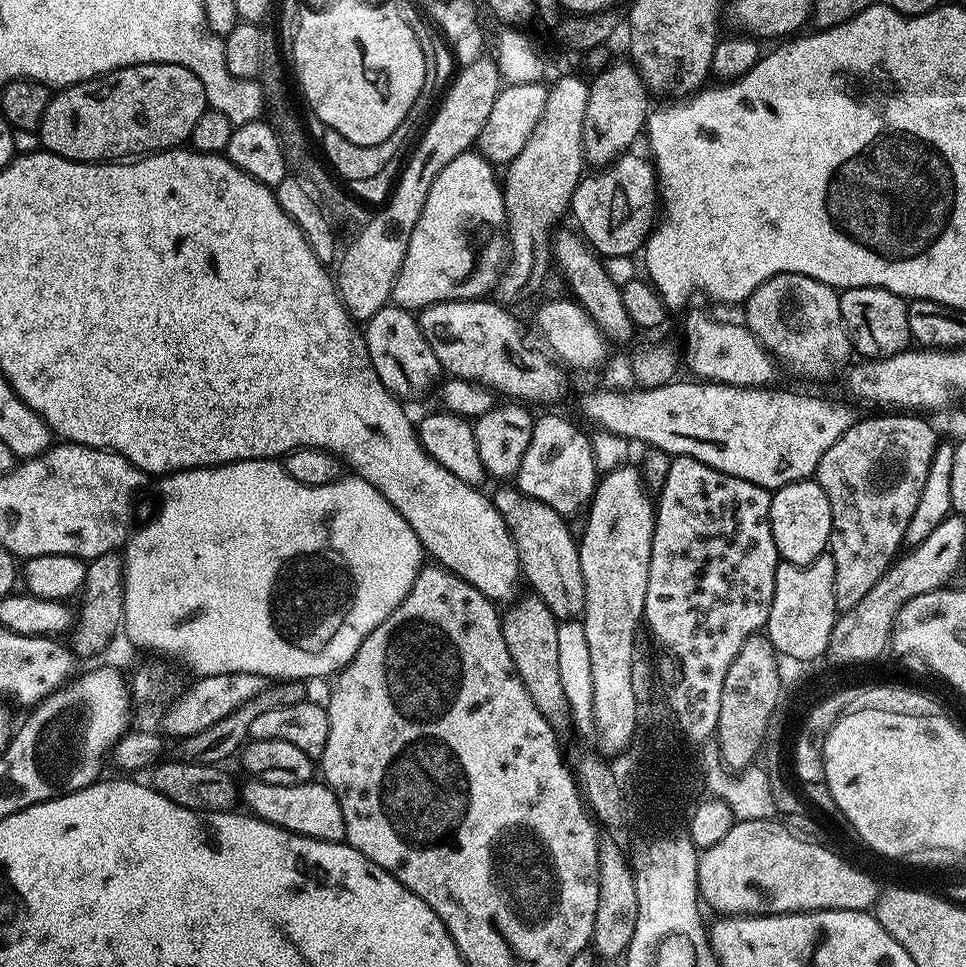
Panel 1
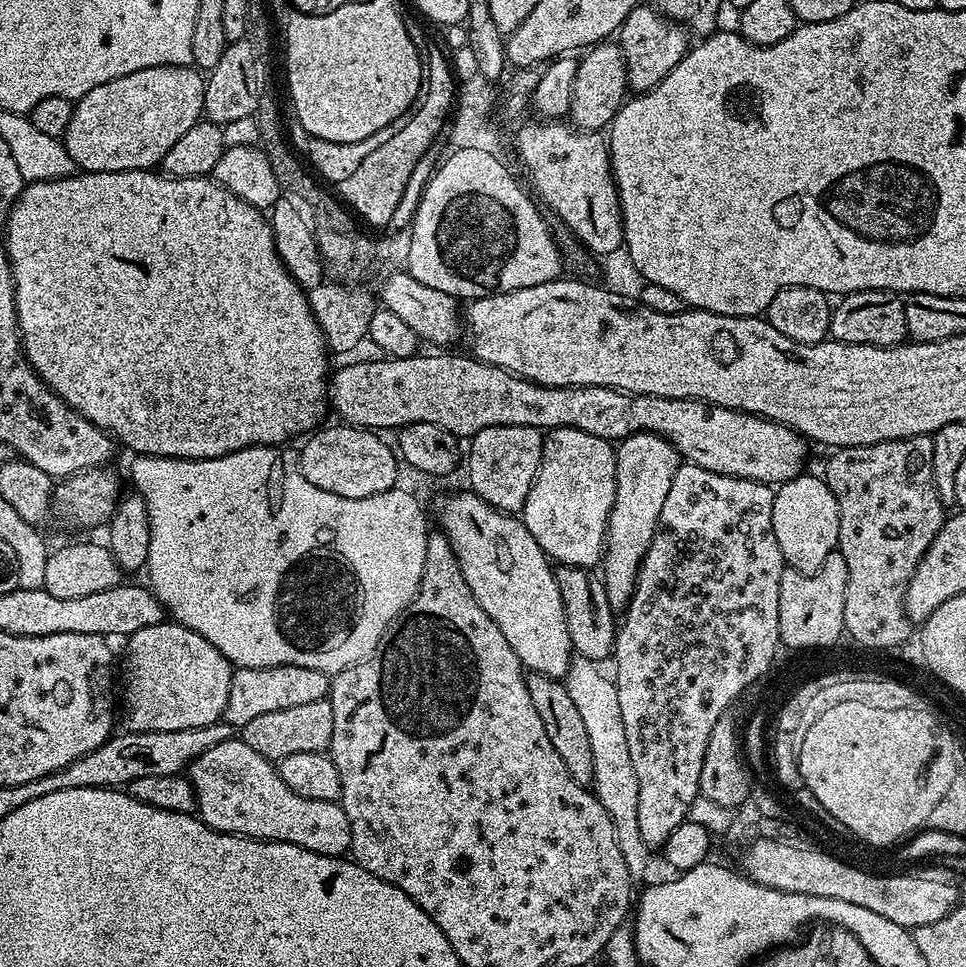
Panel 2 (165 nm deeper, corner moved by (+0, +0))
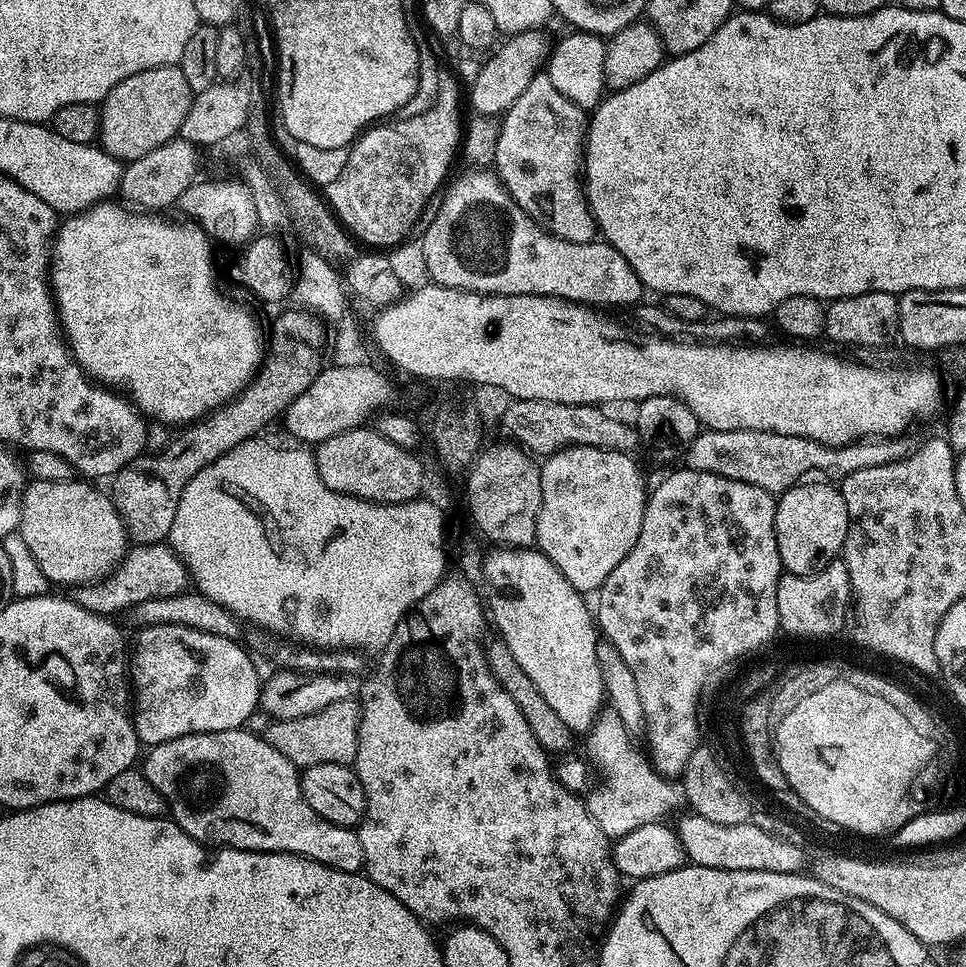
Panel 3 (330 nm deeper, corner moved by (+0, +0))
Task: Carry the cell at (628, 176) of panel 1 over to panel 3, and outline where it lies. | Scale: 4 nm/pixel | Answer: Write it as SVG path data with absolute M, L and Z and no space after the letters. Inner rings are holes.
M538 74L503 113L494 161L496 175L528 216L539 217L555 236L579 244L593 243L598 236L582 179L585 143L585 109L558 94L548 75Z

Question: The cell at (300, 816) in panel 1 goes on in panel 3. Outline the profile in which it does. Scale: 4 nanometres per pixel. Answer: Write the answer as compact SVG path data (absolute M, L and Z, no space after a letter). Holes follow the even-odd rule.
M244 728L195 732L170 742L153 744L147 752L143 757L144 764L142 760L144 777L151 782L154 790L164 795L171 819L201 844L241 848L247 852L289 852L343 872L360 872L363 869L359 831L343 828L314 814L300 789L300 772L290 758L282 758L282 754L278 754L278 750L274 750L263 735Z

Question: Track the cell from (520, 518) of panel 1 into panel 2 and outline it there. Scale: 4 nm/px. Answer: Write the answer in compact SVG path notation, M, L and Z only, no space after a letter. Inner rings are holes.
M560 566L555 569L558 582L558 594L562 594L562 606L566 614L566 626L572 639L572 651L576 656L585 656L587 660L604 662L613 655L616 647L617 617L604 593L603 583L591 580L583 568Z

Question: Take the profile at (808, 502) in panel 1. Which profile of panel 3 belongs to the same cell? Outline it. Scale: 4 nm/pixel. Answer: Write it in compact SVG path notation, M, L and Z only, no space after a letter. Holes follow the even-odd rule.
M832 482L810 483L798 483L781 492L776 500L774 530L780 566L794 576L813 576L837 559L843 553L848 533L848 511L839 487Z

